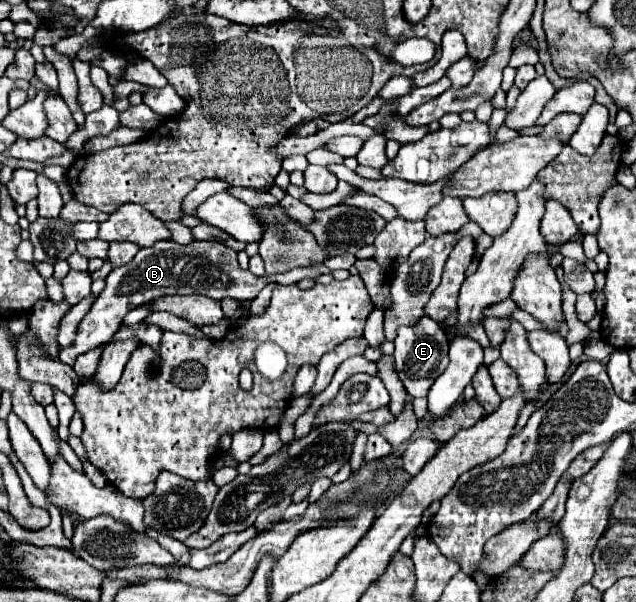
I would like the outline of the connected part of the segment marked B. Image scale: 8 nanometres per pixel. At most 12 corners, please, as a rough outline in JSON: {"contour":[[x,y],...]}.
{"contour":[[159,241],[107,275],[79,323],[77,355],[113,339],[123,317],[163,295],[255,299],[299,267],[255,277],[221,241]]}

